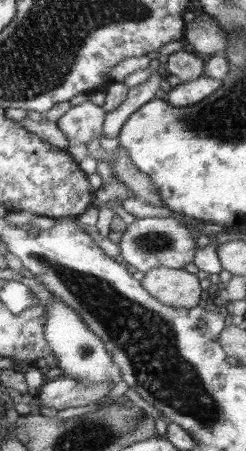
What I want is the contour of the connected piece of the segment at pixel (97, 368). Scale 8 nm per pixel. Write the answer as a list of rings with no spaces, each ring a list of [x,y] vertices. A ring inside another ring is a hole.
[[[53,296],[54,300],[51,300],[49,305],[49,319],[45,323],[45,336],[52,351],[50,359],[57,359],[57,367],[62,373],[77,378],[78,383],[81,381],[89,385],[112,381],[113,386],[119,383],[123,379],[121,369],[114,361],[113,354],[106,348],[102,337],[99,337],[62,297]]]

